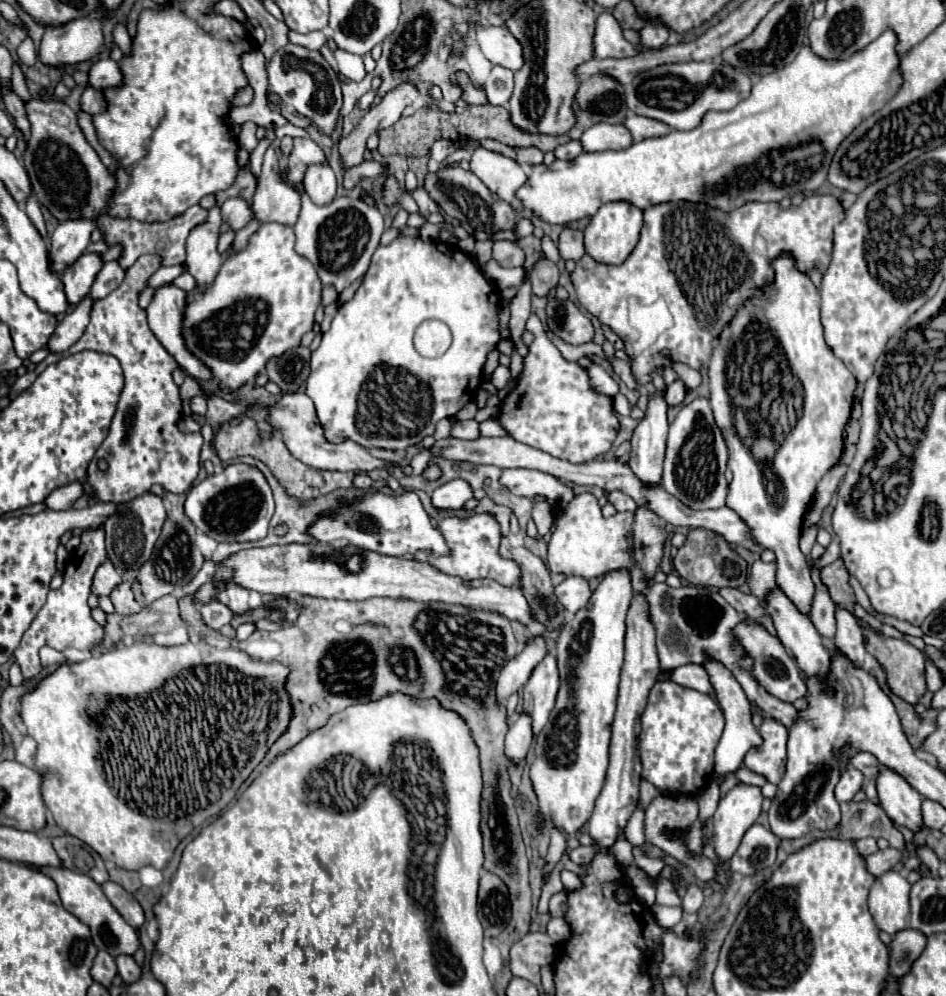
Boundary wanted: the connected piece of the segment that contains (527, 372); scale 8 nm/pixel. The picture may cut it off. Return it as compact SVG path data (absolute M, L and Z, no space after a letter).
M537 339L523 359L523 373L517 387L505 397L497 421L519 443L541 449L553 457L571 463L597 459L611 449L619 429L611 399L595 393L589 385L587 369L565 361L551 341L539 347L535 347L535 343Z

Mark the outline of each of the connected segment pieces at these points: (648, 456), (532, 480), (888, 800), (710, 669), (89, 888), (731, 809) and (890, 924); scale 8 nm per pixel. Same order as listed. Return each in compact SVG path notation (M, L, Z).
M663 393L649 401L643 421L639 421L631 441L631 471L641 483L661 483L665 439L667 439L667 405Z
M503 469L501 483L513 495L525 495L525 497L541 495L557 511L565 507L565 503L571 503L573 499L573 491L569 485L561 483L553 475L547 475L535 469Z
M883 769L875 777L875 785L883 811L897 825L905 825L911 831L919 831L923 827L921 795L899 773Z
M705 663L705 669L711 677L711 685L715 689L717 701L719 701L723 713L725 713L725 731L723 731L723 735L721 735L717 747L715 747L715 773L717 773L715 781L717 781L717 785L721 785L727 775L739 771L743 757L747 755L749 749L761 747L761 735L759 735L759 729L751 721L751 703L749 703L747 695L743 693L741 685L733 679L731 671L727 671L719 663Z
M45 867L41 869L43 873L47 873L59 887L59 895L61 895L61 903L63 907L73 913L75 917L79 917L83 923L89 925L91 929L91 937L97 949L107 951L111 957L119 957L119 955L135 955L135 951L141 947L139 937L135 933L135 929L121 917L121 913L117 913L117 909L109 903L109 899L105 897L101 885L93 883L93 879L89 879L87 875L79 875L73 873L69 869L57 869L57 867Z
M737 785L735 789L731 789L721 801L719 801L719 807L713 815L713 847L715 847L715 853L717 853L717 875L715 875L715 881L723 887L727 887L731 881L729 881L729 859L735 855L745 831L757 821L759 813L761 813L761 803L763 803L763 797L761 797L761 789L759 787L751 787L751 785Z
M893 869L875 879L869 891L869 911L879 931L895 935L907 927L909 889L909 881Z

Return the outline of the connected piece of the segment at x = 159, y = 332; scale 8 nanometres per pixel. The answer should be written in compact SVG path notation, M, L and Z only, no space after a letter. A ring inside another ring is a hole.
M163 285L157 289L153 301L147 307L147 317L149 317L149 329L153 331L153 335L159 339L159 343L175 357L175 361L179 363L179 367L183 367L191 377L203 379L203 381L211 381L213 379L213 371L209 371L209 367L205 367L205 363L201 363L201 359L197 359L187 347L185 347L185 339L181 339L181 319L185 319L185 303L187 303L187 295L173 287L173 285Z

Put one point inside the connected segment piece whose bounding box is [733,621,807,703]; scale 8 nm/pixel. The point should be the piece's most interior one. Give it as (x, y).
(776, 670)

